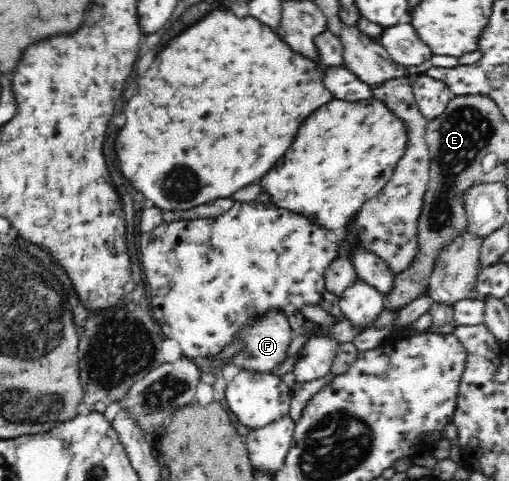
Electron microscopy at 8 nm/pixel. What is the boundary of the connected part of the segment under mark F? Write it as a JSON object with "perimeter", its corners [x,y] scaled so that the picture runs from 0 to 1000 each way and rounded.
{"perimeter":[[[556,651],[515,655],[511,667],[503,667],[499,676],[487,678],[487,684],[479,684],[472,692],[468,705],[477,709],[483,721],[464,742],[454,742],[456,755],[464,755],[470,767],[536,778],[568,744],[566,728],[576,701],[578,692],[570,684],[562,655],[556,655]]]}

